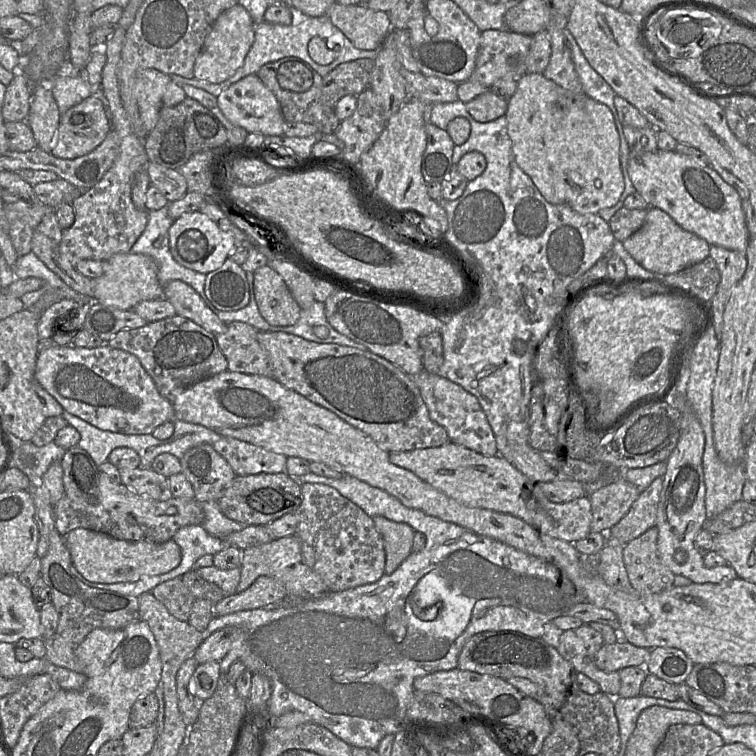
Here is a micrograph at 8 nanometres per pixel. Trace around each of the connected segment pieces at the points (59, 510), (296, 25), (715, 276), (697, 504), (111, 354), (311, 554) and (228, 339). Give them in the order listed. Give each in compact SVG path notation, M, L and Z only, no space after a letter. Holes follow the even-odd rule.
M103 472L99 475L97 502L73 500L64 495L55 506L55 528L62 536L74 529L85 528L121 540L163 543L171 540L180 528L201 524L203 520L201 503L196 499L172 497L166 501L157 501L137 494Z
M294 13L294 19L290 25L281 25L269 23L266 21L260 22L256 25L255 29L255 39L253 45L251 46L244 64L237 72L222 83L213 84L204 80L198 80L194 78L184 78L182 76L172 74L171 79L177 84L188 84L196 88L203 89L208 93L218 97L224 90L229 88L232 84L243 79L244 77L257 74L262 66L267 63L278 61L286 57L296 57L300 60L306 62L311 66L321 77L325 77L329 72L331 72L338 65L350 62L353 60L361 58L369 58L375 60L379 50L364 50L356 48L352 42L345 36L345 34L339 30L330 20L327 15L312 17L305 14ZM313 37L320 37L323 40L332 39L336 44L340 46L339 52L337 52L336 58L328 65L320 65L316 63L309 55L307 46L309 41Z
M710 256L678 273L660 278L660 283L665 287L687 293L706 304L714 297L719 282L720 273Z
M681 410L682 428L679 441L666 461L666 470L657 508L656 525L658 530L657 550L662 563L672 573L682 575L692 583L720 583L738 577L728 564L707 568L703 557L694 547L694 539L703 529L707 520L705 508L705 482L702 458L705 446L705 434L697 417L692 411Z
M104 343L97 348L68 344L41 347L35 378L63 409L105 431L152 434L160 425L174 422L171 402L164 398L136 356Z
M302 483L301 493L301 503L294 512L298 516L296 536L305 563L322 578L327 591L339 592L379 580L385 574L385 552L373 518L331 486Z
M244 322L226 324L223 333L215 335L228 362L228 370L244 374L273 377L267 352L258 341L258 330Z

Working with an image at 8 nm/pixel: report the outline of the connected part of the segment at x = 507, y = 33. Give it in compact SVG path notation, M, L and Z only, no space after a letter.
M510 30L482 31L475 69L468 80L490 89L501 78L522 76L532 36Z

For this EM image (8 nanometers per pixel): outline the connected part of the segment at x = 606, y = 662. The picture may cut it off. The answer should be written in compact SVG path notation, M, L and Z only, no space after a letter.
M620 639L613 644L603 644L594 656L595 665L605 672L618 672L630 666L645 666L650 650Z

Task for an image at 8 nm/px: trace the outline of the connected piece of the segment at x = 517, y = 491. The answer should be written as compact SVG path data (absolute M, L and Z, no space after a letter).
M449 441L438 447L389 452L389 460L465 506L510 514L550 537L573 544L591 532L588 496L565 503L551 502L537 489L536 483L500 455L484 456Z

